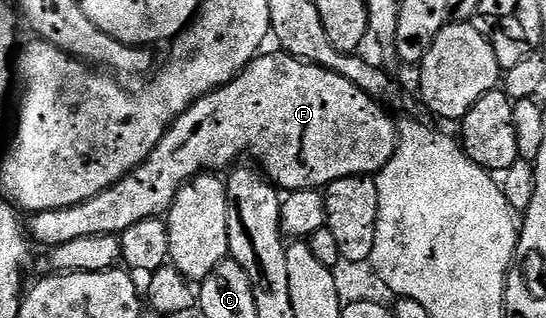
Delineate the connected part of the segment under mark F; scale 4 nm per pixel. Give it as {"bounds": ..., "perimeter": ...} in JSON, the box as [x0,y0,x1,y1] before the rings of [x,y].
{"bounds":[28,53,398,249],"perimeter":[[[285,53],[266,54],[259,54],[230,83],[196,100],[180,118],[170,124],[146,160],[121,181],[104,189],[104,193],[96,193],[96,197],[75,207],[33,212],[28,219],[29,238],[37,246],[39,243],[45,249],[53,249],[68,245],[68,241],[76,241],[76,237],[120,237],[124,229],[140,221],[165,216],[185,183],[203,172],[222,173],[222,170],[225,172],[233,168],[241,160],[238,158],[242,154],[259,159],[262,162],[262,174],[286,193],[325,189],[332,181],[353,175],[374,177],[384,169],[384,165],[388,165],[388,161],[392,161],[398,144],[398,129],[395,120],[390,120],[389,113],[382,108],[385,106],[379,100],[326,67],[305,63]]]}

